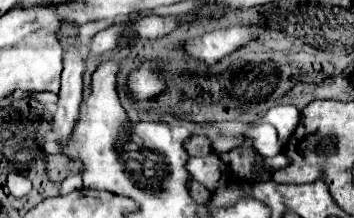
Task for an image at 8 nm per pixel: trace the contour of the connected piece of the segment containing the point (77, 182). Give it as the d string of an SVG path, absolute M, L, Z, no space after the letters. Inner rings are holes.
M80 174L69 176L59 186L59 194L67 195L68 193L82 188L82 176Z

